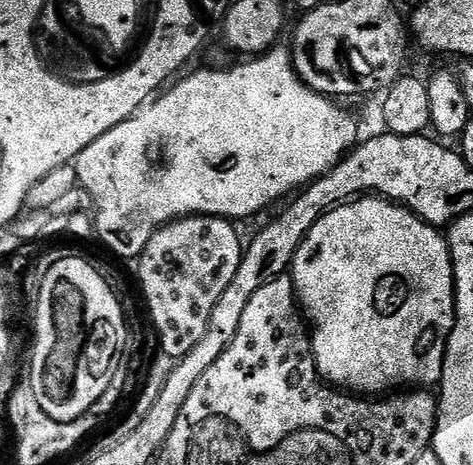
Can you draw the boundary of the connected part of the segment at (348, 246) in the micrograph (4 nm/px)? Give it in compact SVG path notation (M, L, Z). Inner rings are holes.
M360 197L334 207L332 211L326 211L314 223L293 257L289 274L292 283L295 284L295 297L302 314L309 320L315 369L328 384L363 397L379 397L396 389L431 389L434 383L436 386L442 380L447 342L455 324L455 270L451 264L451 249L440 228L431 227L401 203L393 203L390 199L382 197Z

